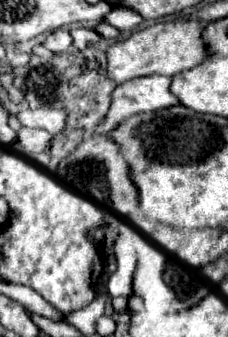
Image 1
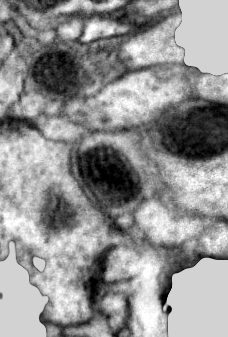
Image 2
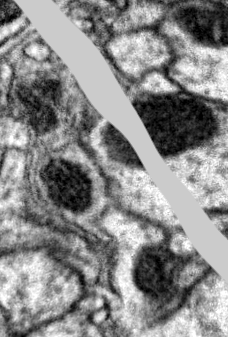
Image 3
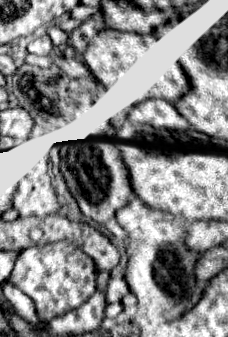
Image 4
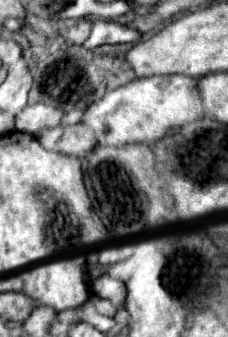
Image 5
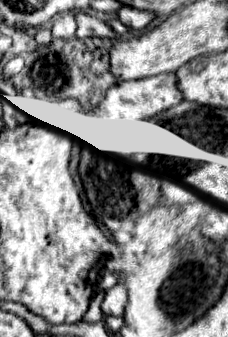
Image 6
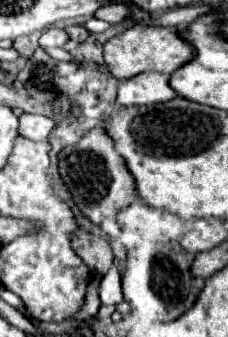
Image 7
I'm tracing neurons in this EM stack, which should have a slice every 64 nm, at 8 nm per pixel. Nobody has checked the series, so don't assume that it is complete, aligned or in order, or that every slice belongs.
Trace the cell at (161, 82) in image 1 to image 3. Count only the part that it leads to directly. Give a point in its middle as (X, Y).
(157, 84)

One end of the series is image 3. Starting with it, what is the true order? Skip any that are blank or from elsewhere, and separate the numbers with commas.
3, 4, 7, 1, 6, 2, 5

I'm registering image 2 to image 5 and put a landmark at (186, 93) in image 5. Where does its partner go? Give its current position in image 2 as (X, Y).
(182, 79)

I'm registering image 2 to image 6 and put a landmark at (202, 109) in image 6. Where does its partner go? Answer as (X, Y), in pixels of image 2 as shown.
(207, 107)

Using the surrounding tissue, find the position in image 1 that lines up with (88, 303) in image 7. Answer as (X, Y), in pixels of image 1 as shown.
(95, 293)

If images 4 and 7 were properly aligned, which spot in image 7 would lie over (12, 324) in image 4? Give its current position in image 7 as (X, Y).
(5, 322)

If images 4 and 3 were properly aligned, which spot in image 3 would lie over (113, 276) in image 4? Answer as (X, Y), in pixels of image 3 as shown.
(99, 282)

